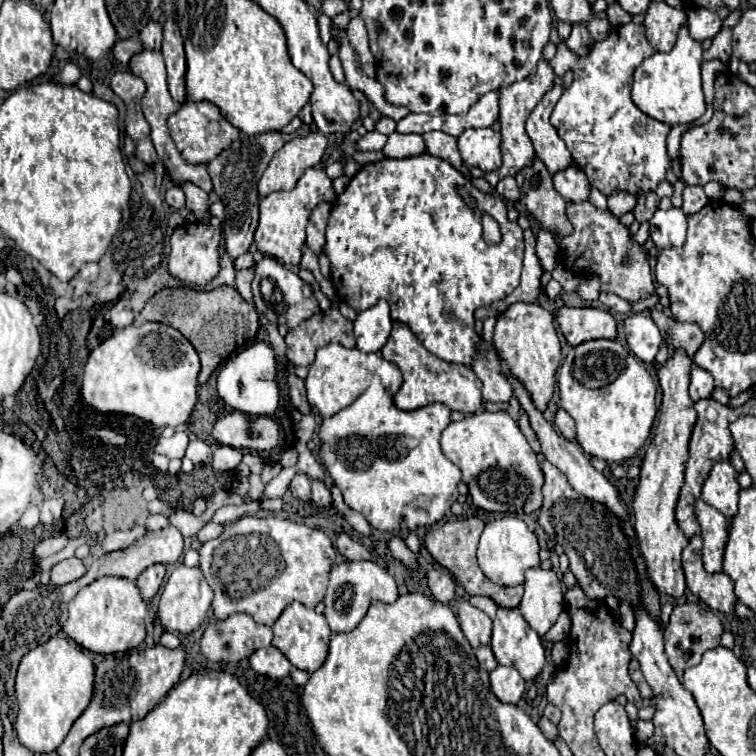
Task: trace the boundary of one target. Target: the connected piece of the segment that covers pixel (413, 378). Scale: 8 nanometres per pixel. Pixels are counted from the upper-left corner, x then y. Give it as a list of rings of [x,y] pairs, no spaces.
[[[394,323],[392,333],[380,353],[386,361],[398,365],[398,369],[402,371],[402,377],[404,377],[404,383],[394,397],[398,409],[418,409],[432,401],[440,401],[440,403],[448,405],[452,411],[472,415],[482,407],[482,395],[480,395],[482,385],[480,385],[480,379],[476,377],[476,373],[470,367],[466,369],[464,365],[446,363],[444,359],[430,353],[404,323]]]

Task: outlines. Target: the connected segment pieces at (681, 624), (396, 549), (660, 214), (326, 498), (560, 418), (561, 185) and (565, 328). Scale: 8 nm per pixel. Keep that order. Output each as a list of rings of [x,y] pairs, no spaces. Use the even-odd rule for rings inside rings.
[[[700,603],[676,605],[672,615],[670,615],[670,623],[664,629],[666,657],[668,657],[668,661],[672,665],[672,669],[676,671],[676,675],[682,679],[684,669],[688,669],[692,665],[698,665],[704,651],[718,647],[720,645],[720,635],[722,635],[722,623],[720,623],[718,615],[712,613],[708,607],[704,607]]]
[[[392,537],[392,539],[388,541],[388,549],[390,549],[390,553],[392,553],[396,559],[400,559],[406,567],[418,567],[416,555],[406,547],[406,543],[404,543],[400,537]]]
[[[658,209],[650,219],[650,237],[658,249],[680,247],[686,241],[686,215],[682,209]]]
[[[312,481],[312,501],[322,505],[322,507],[330,507],[332,505],[332,497],[330,491],[326,489],[326,485],[322,481]]]
[[[558,409],[556,411],[556,417],[554,417],[554,425],[556,425],[556,429],[568,439],[568,441],[576,441],[574,439],[574,421],[572,421],[572,417],[564,411],[564,409]]]
[[[576,165],[554,173],[554,187],[566,201],[586,201],[588,199],[588,179],[584,171]]]
[[[562,307],[556,315],[556,323],[570,347],[576,347],[592,339],[616,337],[614,317],[608,311],[594,309],[594,307],[584,307],[584,309]]]

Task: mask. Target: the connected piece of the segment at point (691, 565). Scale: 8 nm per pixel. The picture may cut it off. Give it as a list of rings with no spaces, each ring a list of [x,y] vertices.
[[[696,535],[688,547],[682,551],[682,567],[686,575],[686,585],[692,595],[704,601],[712,611],[732,613],[732,605],[736,603],[732,579],[724,573],[708,573],[702,567],[702,539]]]

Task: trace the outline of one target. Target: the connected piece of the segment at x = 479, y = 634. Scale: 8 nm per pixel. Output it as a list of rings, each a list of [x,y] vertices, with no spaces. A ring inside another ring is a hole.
[[[460,601],[458,603],[458,621],[460,627],[470,641],[470,645],[476,649],[480,645],[490,643],[490,633],[492,633],[492,619],[476,609],[470,601]]]

